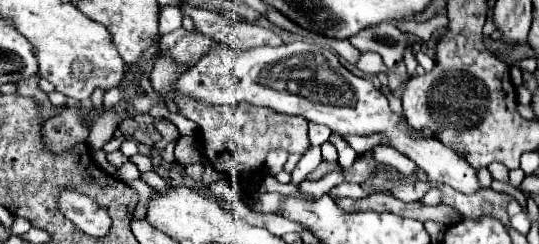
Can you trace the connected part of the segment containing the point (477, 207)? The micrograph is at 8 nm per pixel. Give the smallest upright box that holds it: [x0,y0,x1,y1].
[431,183,511,227]

